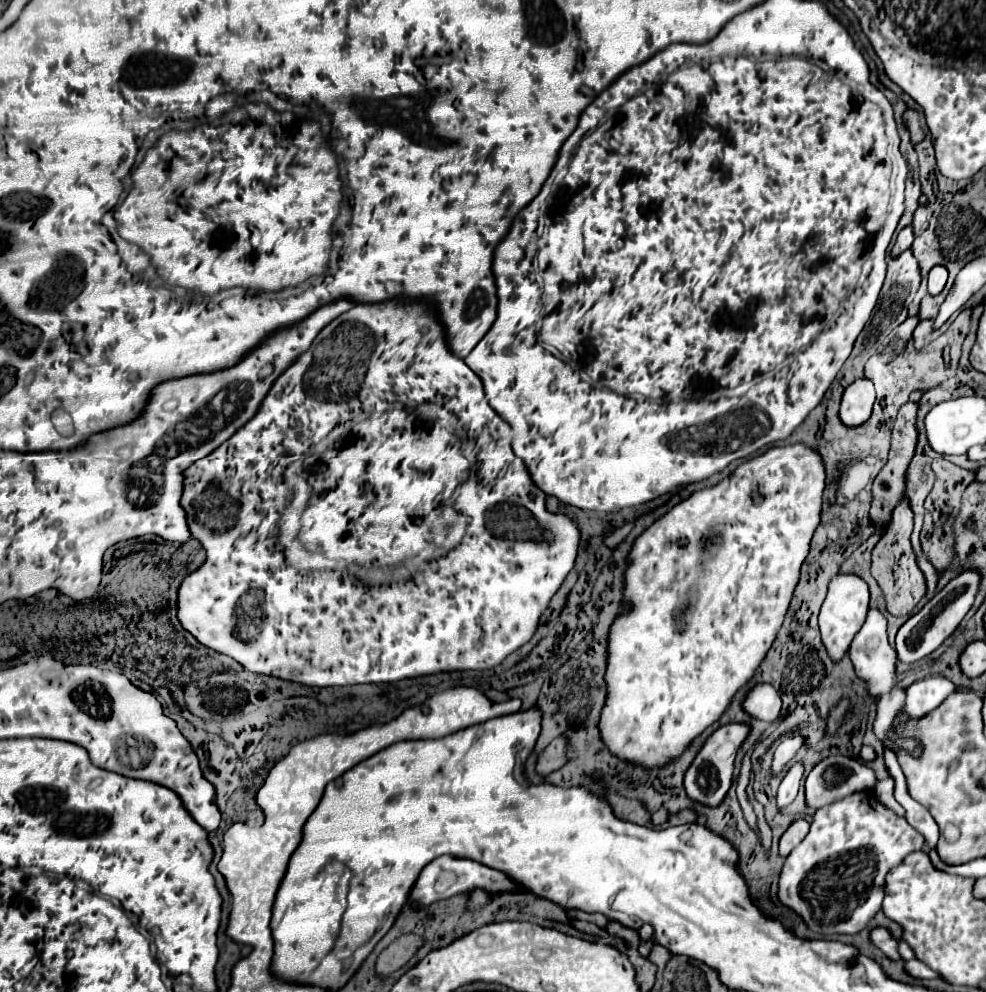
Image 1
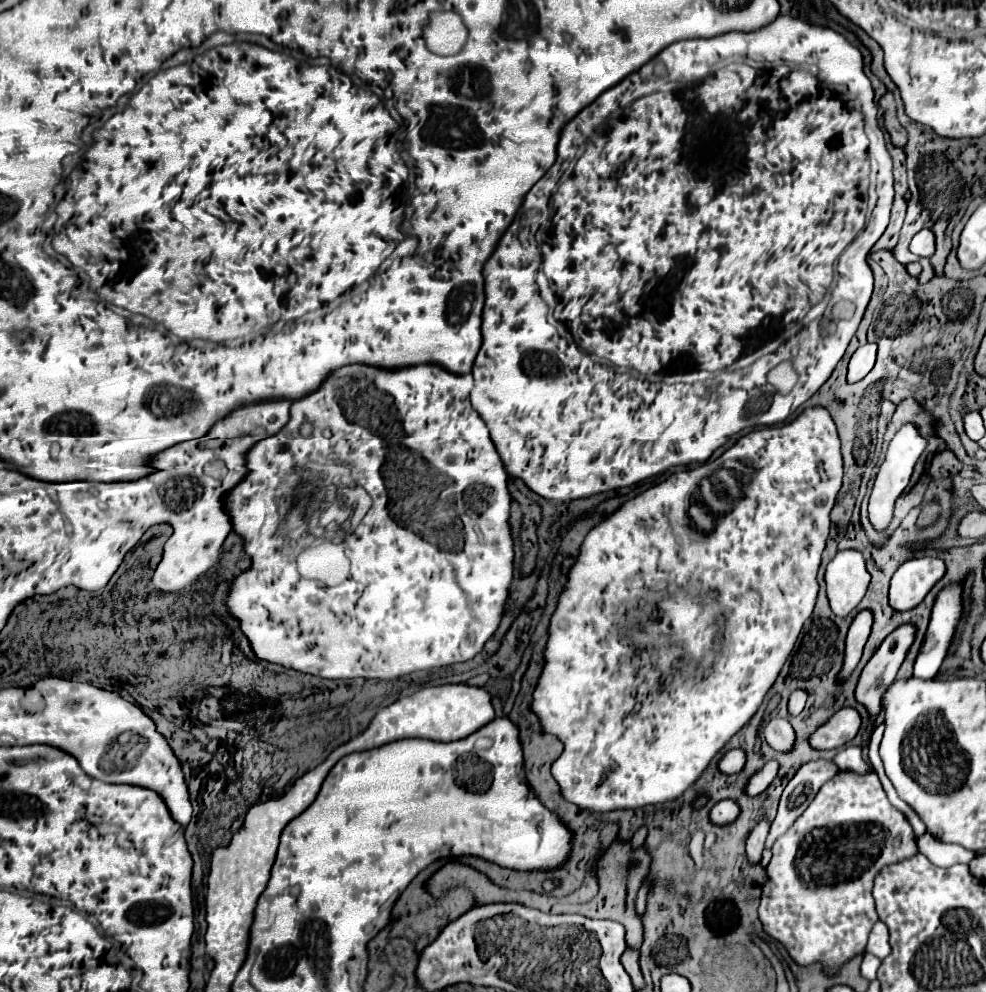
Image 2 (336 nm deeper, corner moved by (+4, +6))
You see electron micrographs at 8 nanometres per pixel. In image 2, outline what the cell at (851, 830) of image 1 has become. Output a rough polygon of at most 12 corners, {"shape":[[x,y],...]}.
{"shape":[[839,772],[773,844],[763,930],[797,964],[865,952],[915,854],[879,776]]}

